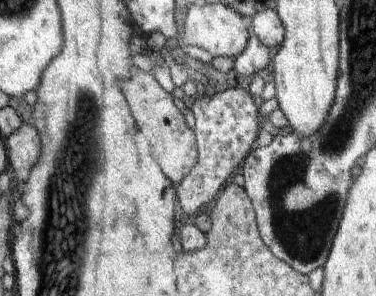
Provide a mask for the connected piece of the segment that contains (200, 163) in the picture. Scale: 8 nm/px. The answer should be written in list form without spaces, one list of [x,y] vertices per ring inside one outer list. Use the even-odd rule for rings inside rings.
[[[230,86],[222,91],[210,90],[206,95],[188,101],[194,113],[197,160],[192,171],[178,184],[175,192],[178,203],[186,215],[197,215],[200,207],[210,203],[226,187],[228,177],[243,163],[257,140],[260,116],[250,92],[241,87]]]

